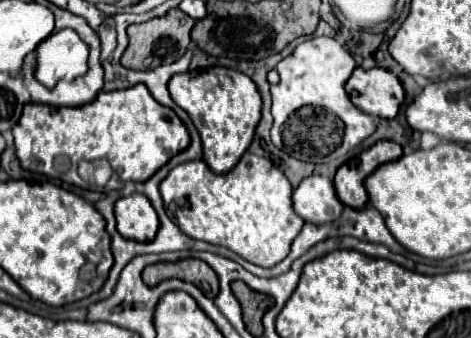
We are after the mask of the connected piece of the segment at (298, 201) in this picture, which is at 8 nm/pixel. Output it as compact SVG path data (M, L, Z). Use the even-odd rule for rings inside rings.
M309 176L295 188L293 208L305 222L325 224L335 222L341 216L343 202L329 176Z

